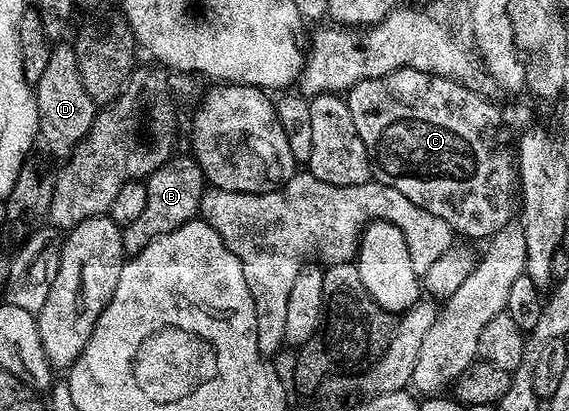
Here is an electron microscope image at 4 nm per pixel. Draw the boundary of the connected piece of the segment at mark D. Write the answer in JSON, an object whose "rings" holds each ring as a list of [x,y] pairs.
{"rings":[[[56,44],[49,55],[49,64],[45,67],[41,79],[33,86],[35,106],[39,116],[39,137],[51,148],[58,159],[70,157],[72,151],[84,141],[93,127],[97,106],[89,99],[85,83],[81,83],[81,71],[77,71],[77,55],[74,44]]]}

